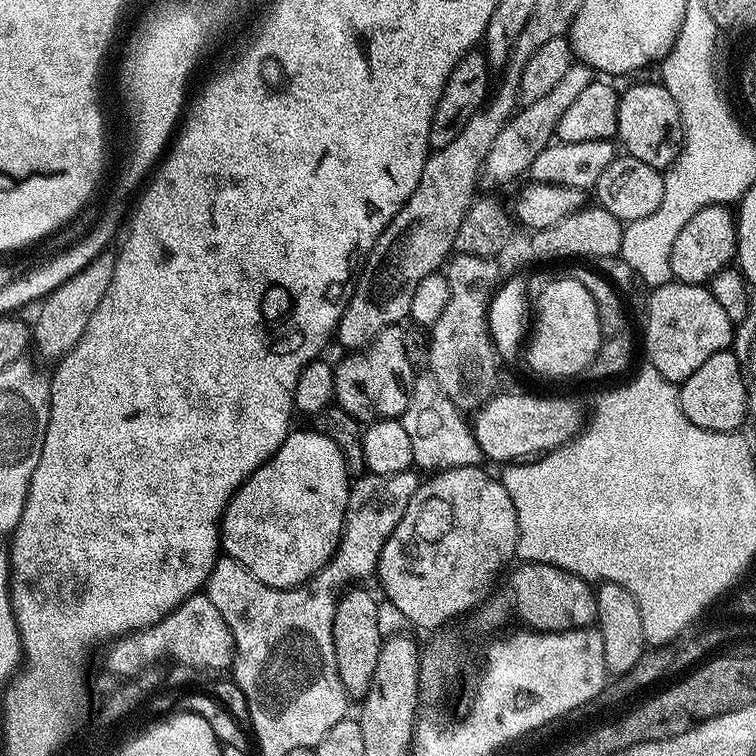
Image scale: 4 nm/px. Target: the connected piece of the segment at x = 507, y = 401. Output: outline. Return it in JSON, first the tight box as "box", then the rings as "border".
{"box":[470,392,586,462],"border":[[[502,392],[492,395],[482,407],[475,409],[476,421],[473,419],[470,424],[485,461],[520,462],[525,458],[536,458],[561,448],[582,431],[586,416],[572,400],[563,400],[560,396]]]}

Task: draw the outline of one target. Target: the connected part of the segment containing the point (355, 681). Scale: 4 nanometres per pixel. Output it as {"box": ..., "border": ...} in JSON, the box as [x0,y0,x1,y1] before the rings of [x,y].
{"box":[332,586,384,698],"border":[[[349,586],[340,594],[334,610],[332,633],[334,634],[334,656],[338,658],[338,676],[346,686],[349,697],[363,698],[370,690],[370,678],[378,667],[378,650],[384,645],[384,636],[379,632],[378,600],[364,586]]]}

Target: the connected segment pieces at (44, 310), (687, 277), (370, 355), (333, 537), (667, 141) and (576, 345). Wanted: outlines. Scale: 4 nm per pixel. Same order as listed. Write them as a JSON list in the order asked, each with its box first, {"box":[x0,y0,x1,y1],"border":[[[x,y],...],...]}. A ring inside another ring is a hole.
[{"box":[31,250,116,362],"border":[[[107,250],[39,301],[40,313],[36,316],[36,324],[34,320],[31,325],[34,352],[36,348],[42,359],[58,362],[76,345],[78,338],[86,334],[86,326],[90,326],[90,317],[94,310],[98,310],[98,302],[106,298],[106,290],[110,290],[110,278],[114,278],[115,269],[116,256]]]},{"box":[670,205,736,285],"border":[[[708,205],[694,214],[679,231],[670,251],[672,280],[682,284],[707,285],[718,270],[729,267],[736,260],[736,218],[731,207]]]},{"box":[335,324,414,422],"border":[[[400,324],[390,326],[379,332],[365,348],[345,355],[348,357],[340,365],[335,365],[335,403],[359,422],[391,420],[400,417],[406,410],[414,379],[414,365],[406,358],[403,337],[404,328]]]},{"box":[220,431,350,588],"border":[[[289,431],[288,437],[284,439],[282,446],[278,446],[276,453],[261,468],[254,470],[254,474],[250,474],[250,478],[246,478],[246,482],[230,498],[230,502],[224,508],[224,516],[220,519],[220,547],[223,555],[228,556],[231,560],[237,560],[250,574],[254,574],[254,578],[258,578],[258,582],[271,588],[296,588],[299,584],[307,584],[308,579],[324,568],[326,562],[336,552],[340,541],[340,531],[344,528],[344,515],[350,487],[347,466],[344,465],[344,454],[328,436],[324,436],[318,431],[296,431]]]},{"box":[618,82,684,170],"border":[[[660,82],[632,84],[620,92],[618,106],[618,144],[627,155],[661,170],[669,169],[684,144],[684,128],[678,108],[669,90]],[[624,147],[624,148],[623,148]]]},{"box":[526,274,602,376],"border":[[[568,274],[562,275],[561,280],[550,279],[540,289],[535,297],[536,310],[534,306],[534,318],[536,314],[536,325],[530,328],[530,339],[526,344],[526,359],[536,374],[541,376],[577,376],[583,373],[591,360],[598,354],[602,341],[599,332],[598,311],[593,298],[582,283],[574,281]]]}]

